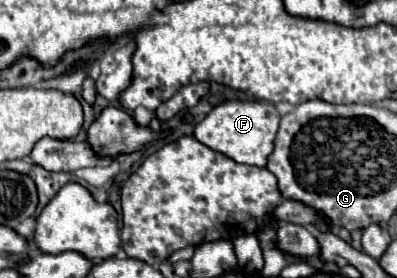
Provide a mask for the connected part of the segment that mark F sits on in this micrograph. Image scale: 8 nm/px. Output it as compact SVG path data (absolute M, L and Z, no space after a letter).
M231 100L215 106L193 130L195 138L215 152L229 156L239 164L253 164L263 168L273 150L273 140L279 128L279 112L271 102Z

